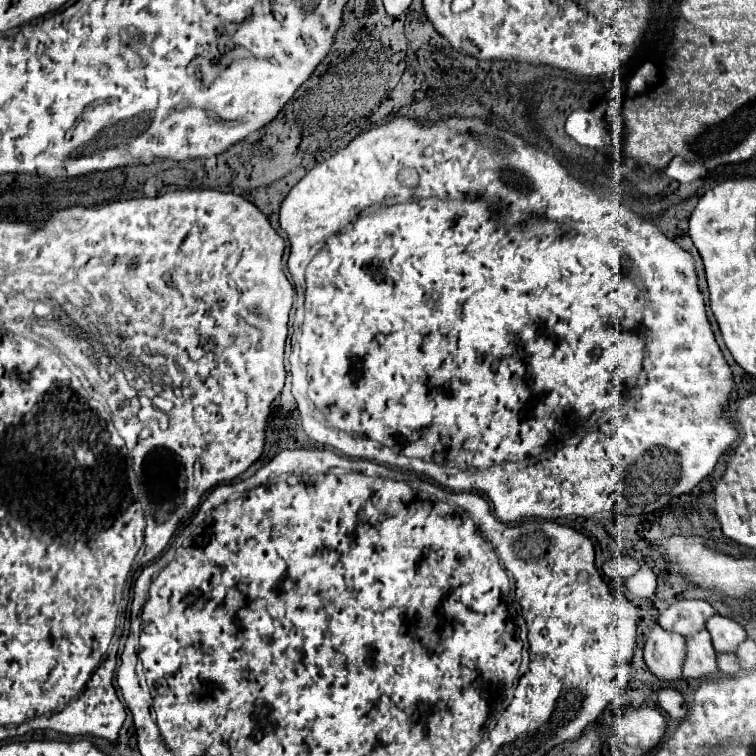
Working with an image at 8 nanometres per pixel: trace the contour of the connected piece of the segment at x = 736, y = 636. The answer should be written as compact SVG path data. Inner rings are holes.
M714 614L706 622L706 630L712 636L712 644L716 652L734 652L738 644L746 638L746 630L738 622L720 614Z

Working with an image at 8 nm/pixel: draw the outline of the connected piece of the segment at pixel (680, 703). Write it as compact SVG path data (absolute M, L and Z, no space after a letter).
M668 686L668 688L662 688L660 696L658 696L658 704L676 720L684 718L686 714L686 704L684 704L684 698L680 694L680 690Z

